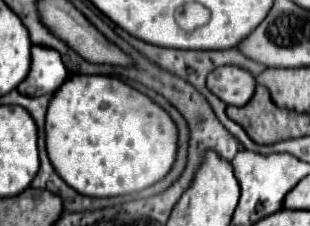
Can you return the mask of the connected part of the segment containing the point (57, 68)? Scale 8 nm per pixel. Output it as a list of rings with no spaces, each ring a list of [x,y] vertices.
[[[32,47],[32,65],[28,79],[22,81],[16,89],[22,95],[38,97],[38,95],[52,95],[64,81],[68,79],[68,71],[58,55],[58,51],[50,47]]]

